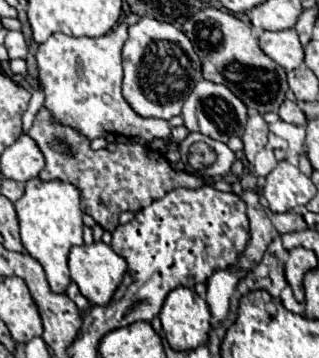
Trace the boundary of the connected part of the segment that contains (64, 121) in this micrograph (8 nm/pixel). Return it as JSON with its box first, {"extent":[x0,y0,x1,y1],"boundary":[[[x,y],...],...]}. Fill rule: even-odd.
{"extent":[36,24,170,144],"boundary":[[[118,24],[100,38],[74,38],[66,34],[52,34],[38,46],[36,62],[40,84],[44,88],[44,108],[50,110],[54,122],[78,130],[88,140],[106,138],[116,144],[122,140],[136,140],[150,144],[154,138],[166,138],[170,124],[156,118],[138,116],[122,98],[122,46],[128,38],[128,26]]]}

